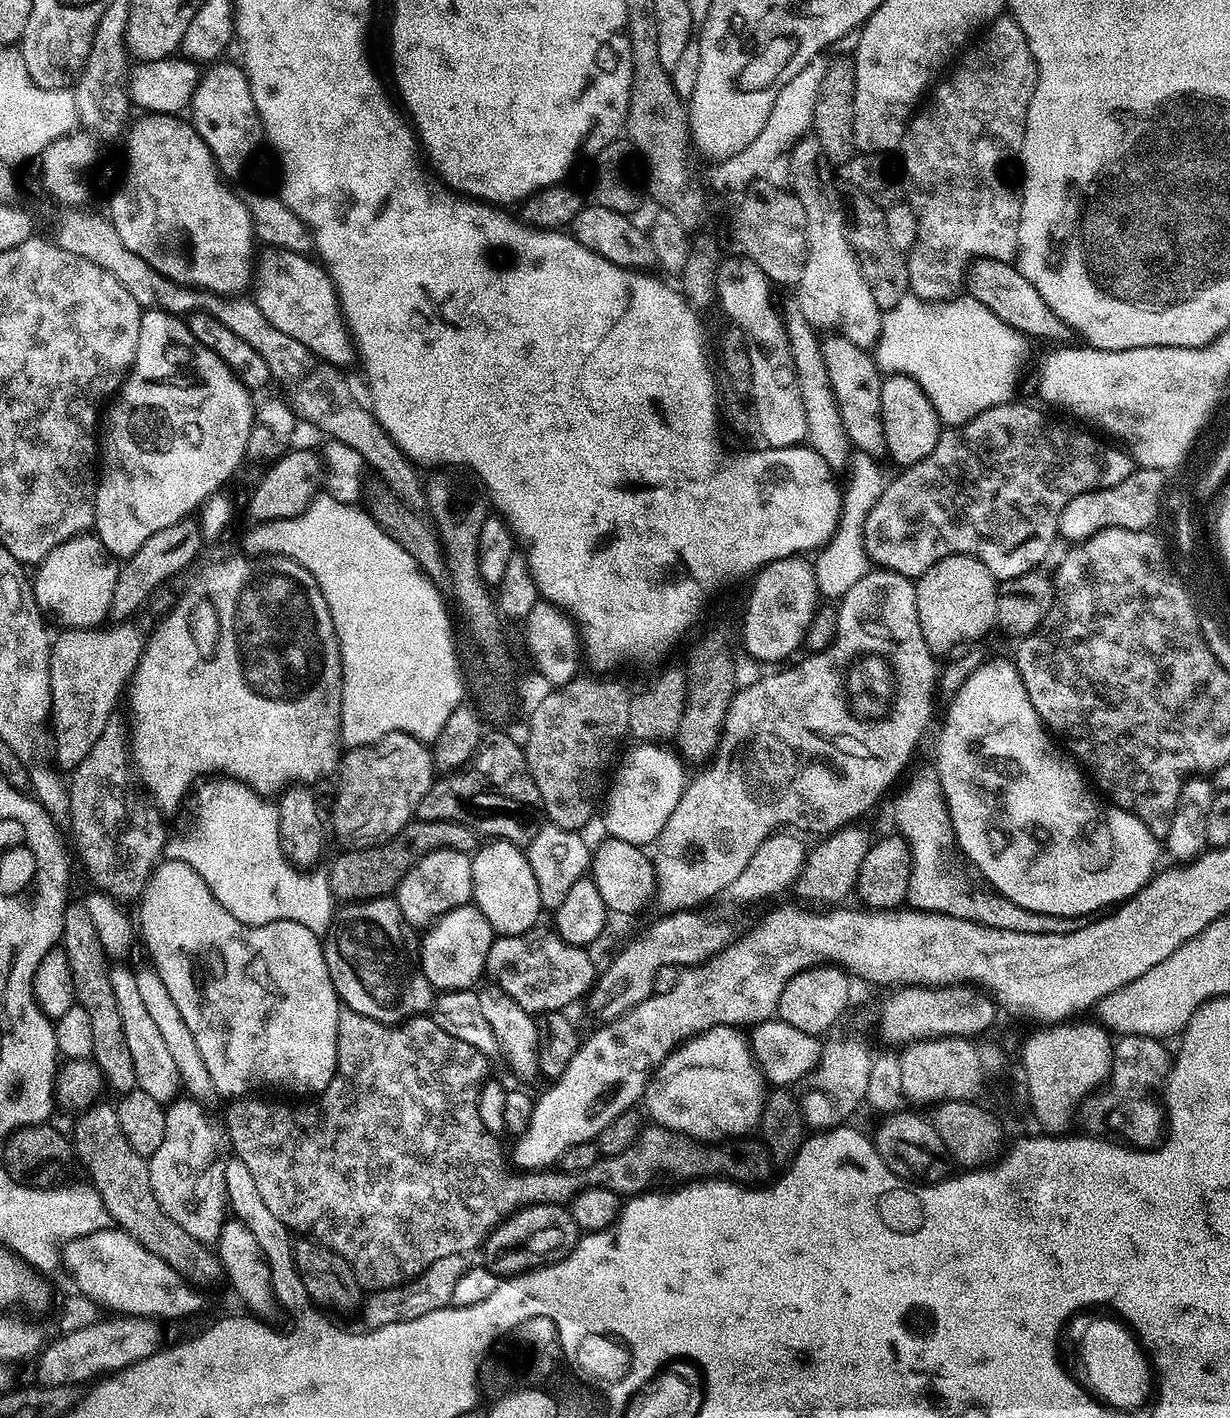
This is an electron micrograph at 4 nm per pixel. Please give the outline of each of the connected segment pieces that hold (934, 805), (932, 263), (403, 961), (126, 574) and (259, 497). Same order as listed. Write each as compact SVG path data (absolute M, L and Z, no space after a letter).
M934 766L917 778L912 789L896 804L895 831L912 846L912 869L907 903L917 912L937 912L950 918L969 920L983 928L1018 934L1066 934L1074 926L1066 916L1038 914L1007 900L995 890L983 892L956 865L958 845L948 803Z
M996 20L963 53L956 66L952 77L940 85L937 83L936 93L934 88L923 107L909 120L898 149L906 200L918 214L918 238L906 256L908 287L911 295L925 302L948 302L959 297L965 291L966 277L975 261L1012 262L1017 259L1020 250L1018 226L1022 202L1017 185L1015 188L1008 181L1008 167L1011 164L1013 167L1022 150L1026 114L1030 110L1030 98L1034 98L1038 78L1026 34L1022 34L1016 20Z
M333 915L332 925L323 933L322 943L334 990L347 1011L357 1012L383 1024L399 1026L413 1017L425 1015L433 1007L434 989L414 963L413 953L412 956L408 953L410 940L402 940L402 934L400 938L394 938L384 924L372 918L342 918Z
M192 516L152 534L135 554L125 559L117 571L114 595L111 598L111 615L116 618L133 617L130 615L149 598L159 584L184 569L197 556L202 546L204 546L203 531L199 521Z
M296 448L293 452L286 452L273 459L277 460L257 482L256 489L248 500L248 516L256 524L265 524L271 520L285 520L302 514L325 483L326 473L319 451L311 452L308 448Z

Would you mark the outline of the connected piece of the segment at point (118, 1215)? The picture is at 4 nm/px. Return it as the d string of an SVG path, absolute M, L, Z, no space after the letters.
M93 1102L77 1116L80 1117L77 1118L72 1132L70 1131L74 1156L78 1164L80 1160L81 1166L88 1171L87 1179L92 1188L98 1190L108 1211L109 1221L120 1231L130 1234L130 1238L134 1238L139 1244L146 1246L146 1250L150 1250L152 1254L158 1254L158 1258L162 1258L172 1268L179 1269L191 1281L208 1280L211 1276L216 1275L219 1277L222 1269L215 1251L201 1240L190 1238L190 1234L186 1234L186 1230L182 1230L182 1226L178 1226L178 1222L174 1222L174 1218L170 1218L166 1214L166 1210L162 1210L162 1206L158 1206L158 1198L154 1198L154 1186L150 1186L148 1161L136 1153L134 1146L130 1146L130 1142L126 1142L126 1134L122 1134L122 1126L118 1126L118 1114L115 1107L111 1103Z

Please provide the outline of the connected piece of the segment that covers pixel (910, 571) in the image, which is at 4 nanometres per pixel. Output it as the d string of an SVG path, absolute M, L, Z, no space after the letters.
M1015 402L987 408L982 410L982 414L970 418L964 424L945 427L938 438L938 446L934 446L934 450L922 462L903 469L899 473L901 476L896 476L893 480L891 477L885 483L882 496L878 498L874 508L866 515L864 540L865 552L869 561L877 569L885 572L896 572L899 576L909 578L920 576L926 570L930 570L930 566L934 566L934 562L938 562L947 556L973 556L978 558L978 562L982 562L986 566L986 570L990 570L990 574L1000 582L1013 580L1022 574L1039 569L1041 567L1040 563L1047 558L1052 543L1058 540L1060 531L1058 518L1062 514L1062 510L1066 510L1066 502L1070 502L1070 498L1074 498L1083 492L1118 486L1118 482L1125 480L1134 471L1134 461L1127 451L1121 450L1119 447L1116 447L1118 449L1103 448L1091 436L1093 433L1088 432L1076 432L1072 436L1072 441L1068 441L1067 434L1058 425L1051 424L1038 409L1030 408L1026 404L1015 404Z

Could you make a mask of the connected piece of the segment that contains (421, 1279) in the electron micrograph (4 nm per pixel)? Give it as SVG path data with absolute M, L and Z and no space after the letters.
M449 1254L447 1258L438 1258L438 1262L430 1262L420 1276L408 1280L405 1284L398 1284L393 1288L377 1288L372 1296L363 1301L365 1329L390 1326L394 1322L410 1322L410 1318L422 1318L422 1314L430 1314L430 1310L442 1310L452 1303L454 1285L458 1278L470 1266L464 1256Z

